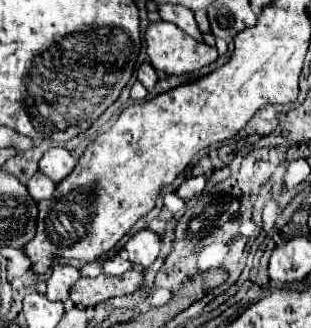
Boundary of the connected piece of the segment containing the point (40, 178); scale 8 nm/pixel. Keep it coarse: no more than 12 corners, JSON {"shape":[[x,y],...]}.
{"shape":[[41,170],[27,182],[29,194],[37,202],[55,192],[53,184]]}

